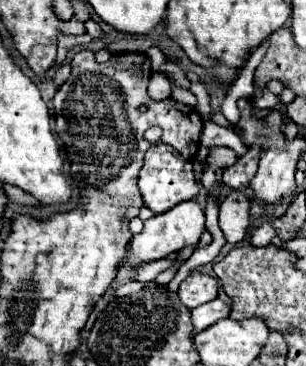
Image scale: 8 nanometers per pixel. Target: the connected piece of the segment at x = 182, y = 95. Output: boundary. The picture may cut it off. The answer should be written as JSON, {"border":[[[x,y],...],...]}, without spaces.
{"border":[[[173,86],[173,98],[179,100],[179,102],[183,102],[183,104],[189,104],[189,106],[197,104],[197,98],[189,90],[185,90],[185,88],[175,88]]]}

